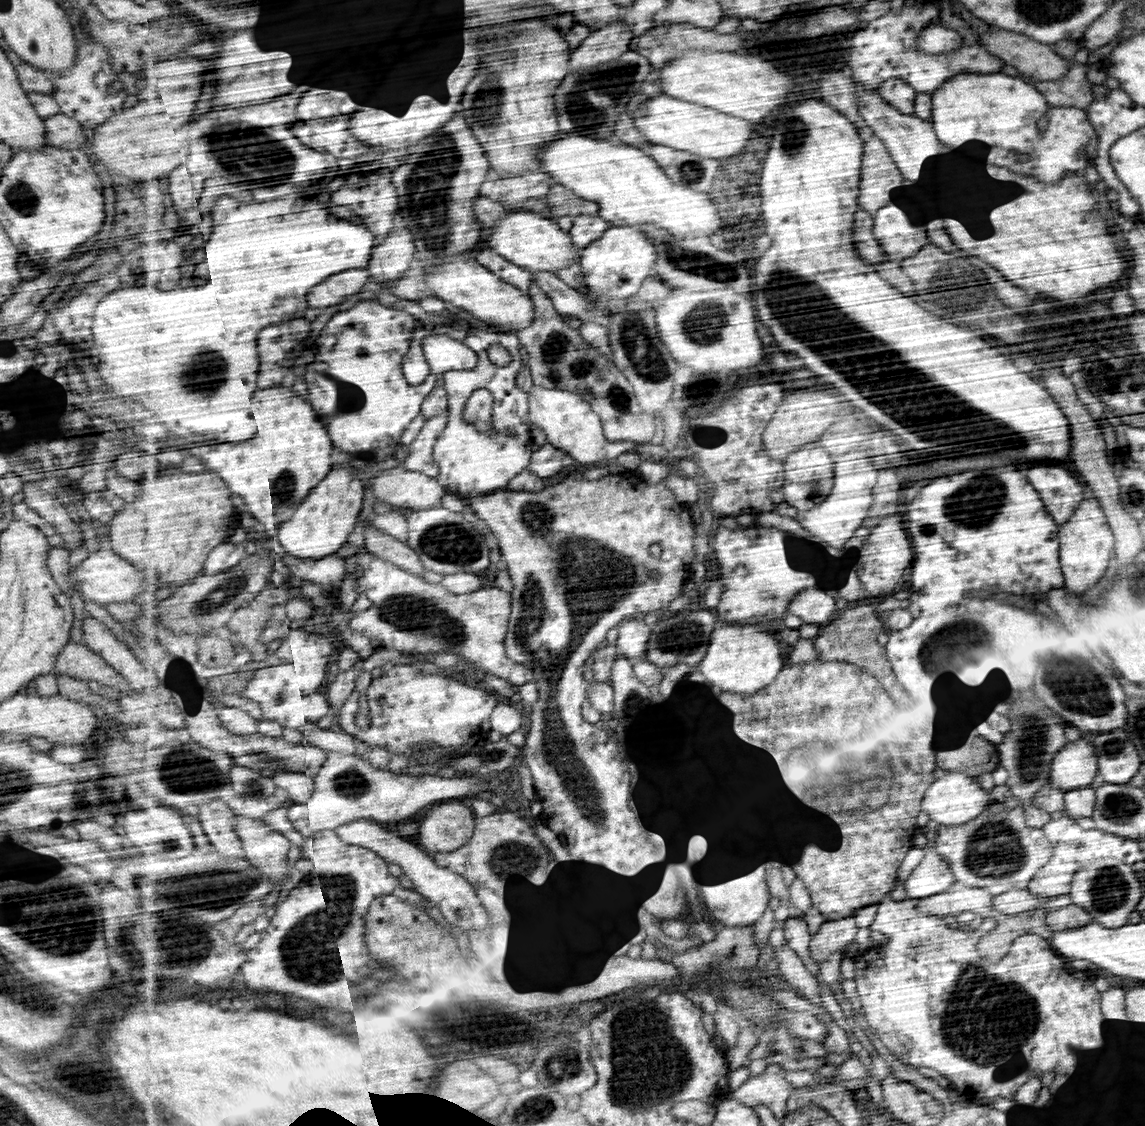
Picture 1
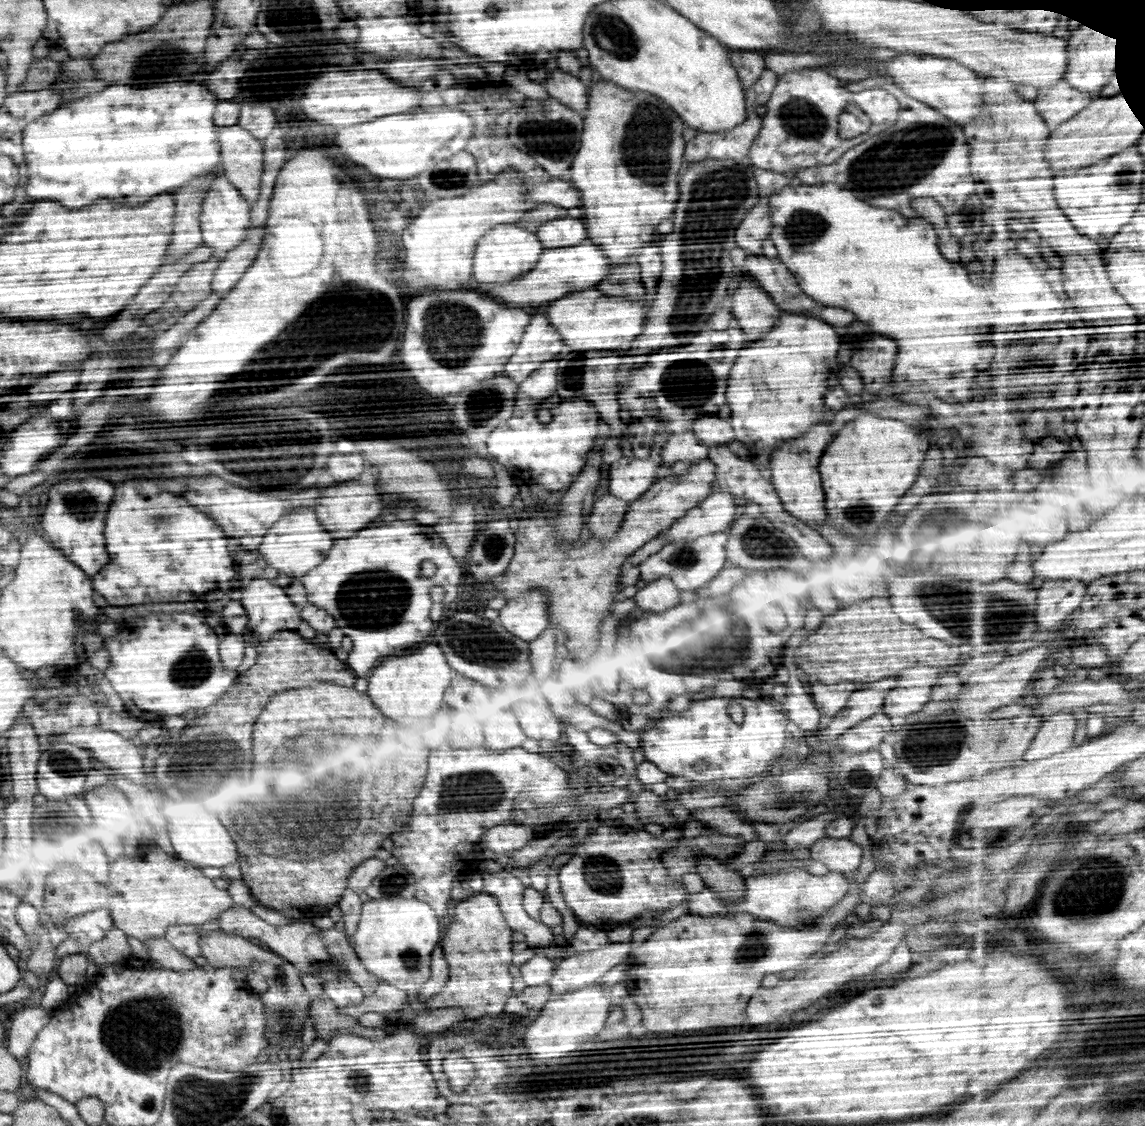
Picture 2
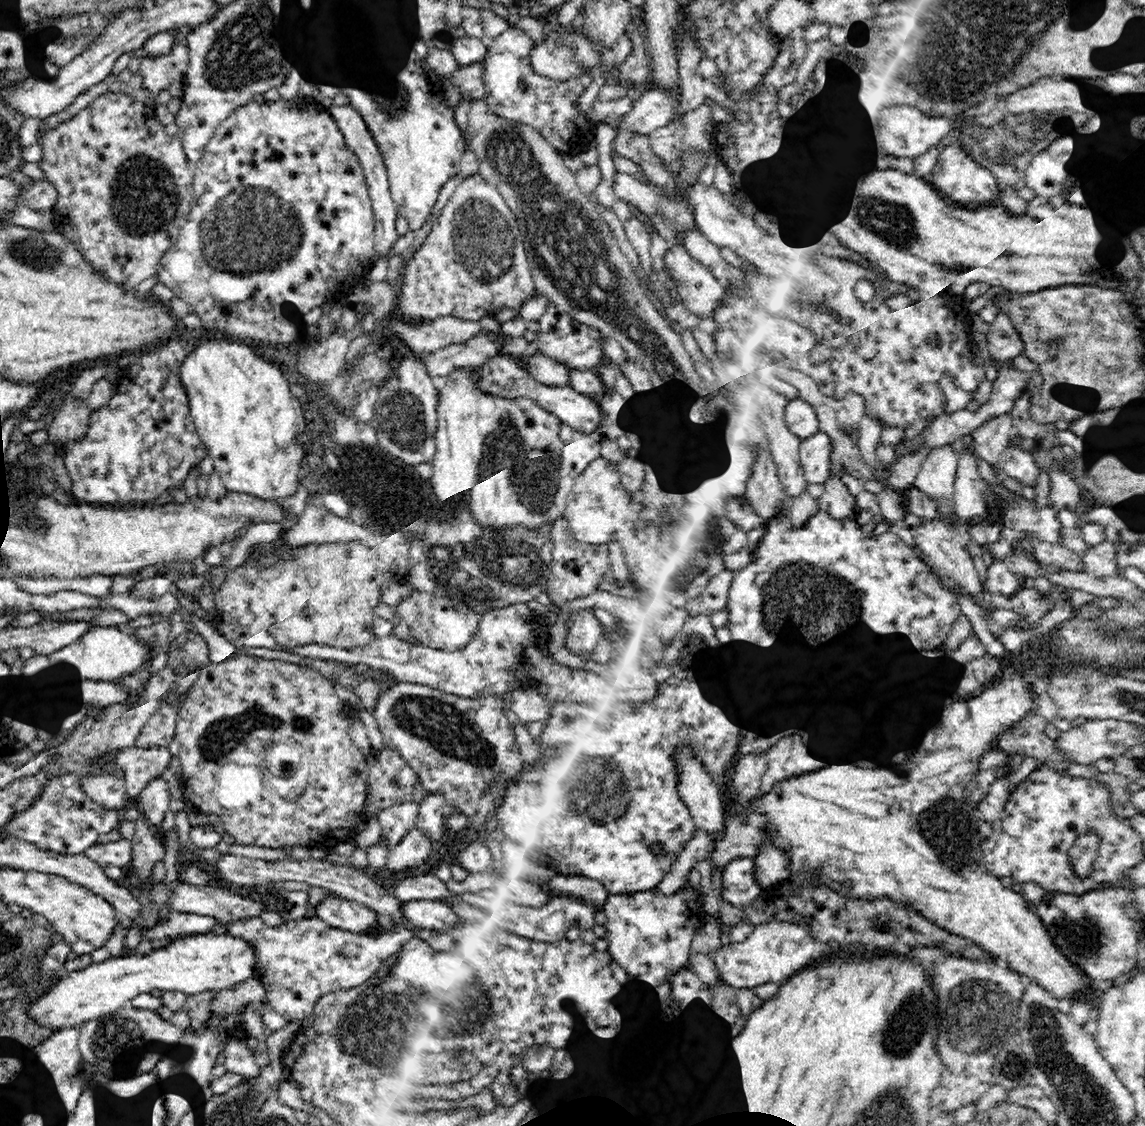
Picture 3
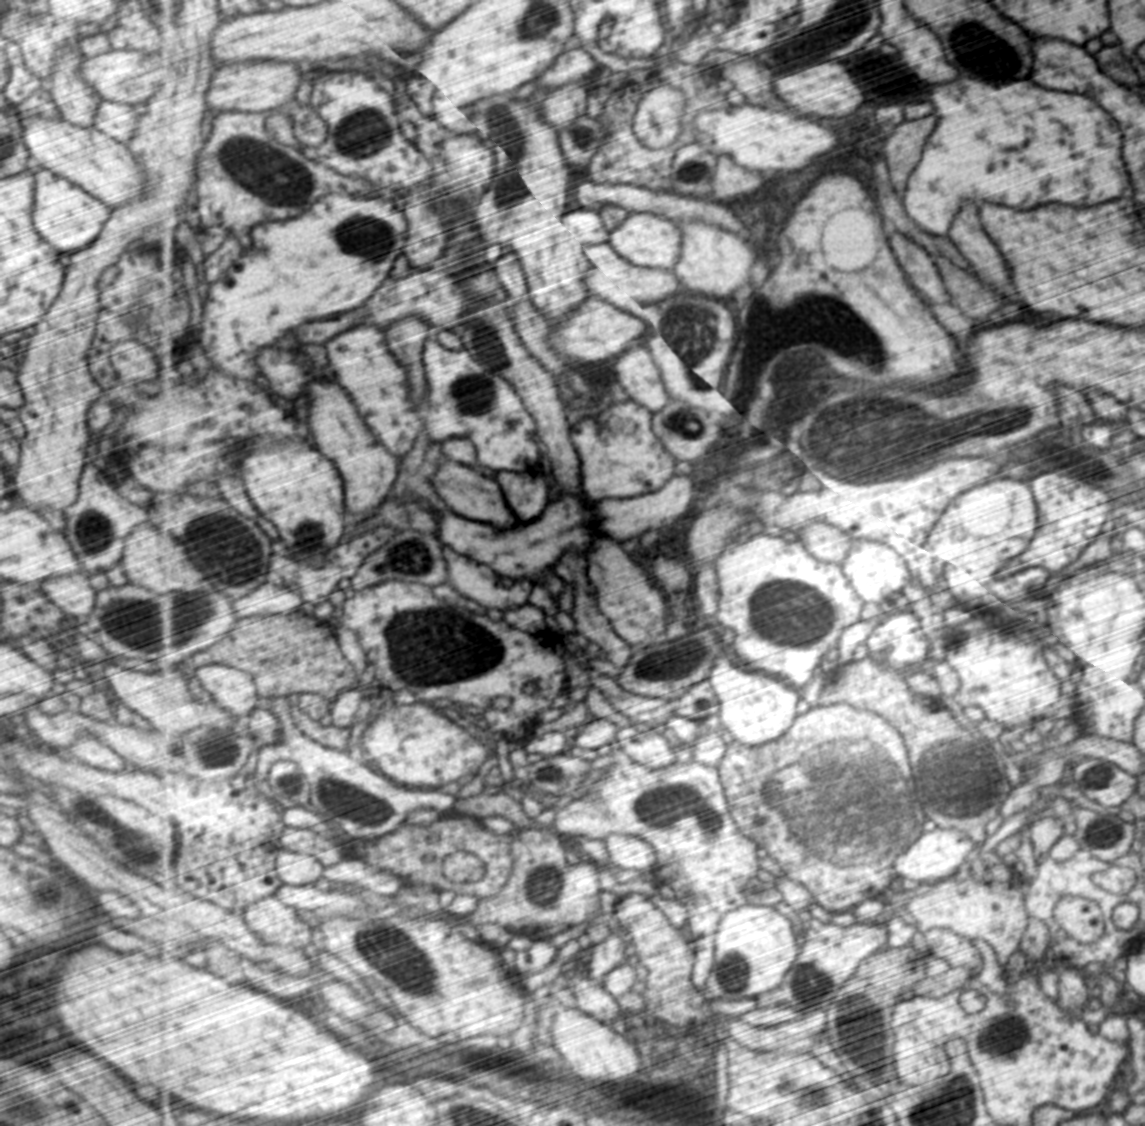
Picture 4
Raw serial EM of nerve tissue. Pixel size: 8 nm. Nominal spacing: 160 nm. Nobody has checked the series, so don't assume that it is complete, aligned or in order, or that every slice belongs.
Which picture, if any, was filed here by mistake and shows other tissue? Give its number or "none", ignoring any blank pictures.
3

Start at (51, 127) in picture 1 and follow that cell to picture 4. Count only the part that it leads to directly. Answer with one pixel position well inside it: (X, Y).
(118, 122)

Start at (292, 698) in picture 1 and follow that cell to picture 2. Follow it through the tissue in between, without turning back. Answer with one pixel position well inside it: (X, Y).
(829, 700)

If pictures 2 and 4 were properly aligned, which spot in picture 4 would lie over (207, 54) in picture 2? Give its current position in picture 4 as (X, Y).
(937, 48)

